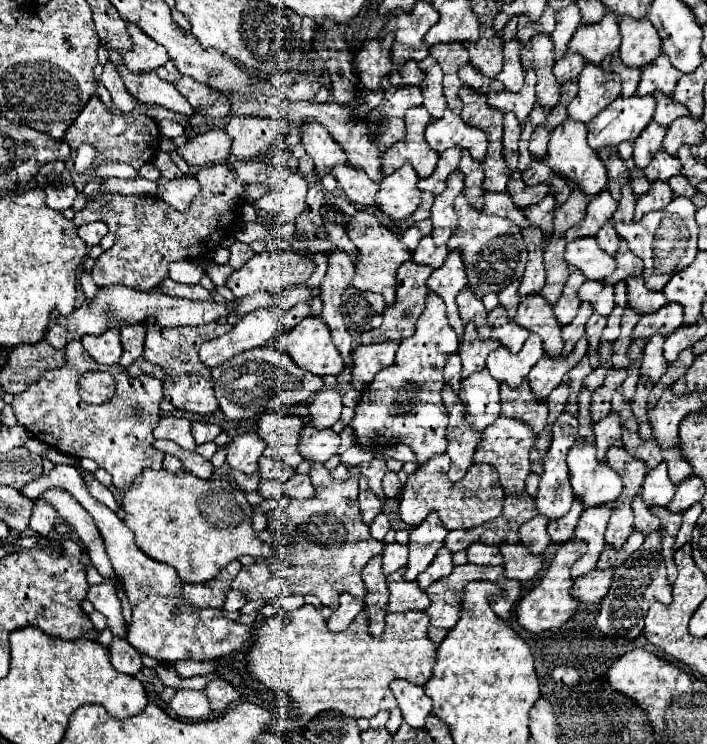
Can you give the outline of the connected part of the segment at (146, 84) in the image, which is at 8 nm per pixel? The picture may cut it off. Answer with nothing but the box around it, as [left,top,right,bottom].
[119,66,197,138]

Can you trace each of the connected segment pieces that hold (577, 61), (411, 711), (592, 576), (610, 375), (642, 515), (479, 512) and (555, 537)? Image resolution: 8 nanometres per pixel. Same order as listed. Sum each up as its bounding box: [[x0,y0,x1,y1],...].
[[555,54,585,84],[391,680,431,728],[571,570,613,604],[605,368,627,390],[631,496,659,536],[399,454,505,530],[549,498,583,544]]

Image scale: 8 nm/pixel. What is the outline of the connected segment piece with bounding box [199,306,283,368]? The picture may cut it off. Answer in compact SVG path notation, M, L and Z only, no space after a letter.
M273 306L257 308L245 314L241 322L233 326L231 332L205 342L199 348L199 360L205 366L215 368L239 352L245 352L249 348L261 348L279 332L281 320L283 320L283 310Z

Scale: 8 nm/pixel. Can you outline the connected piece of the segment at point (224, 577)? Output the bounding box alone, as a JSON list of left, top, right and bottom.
[183,560,241,608]

